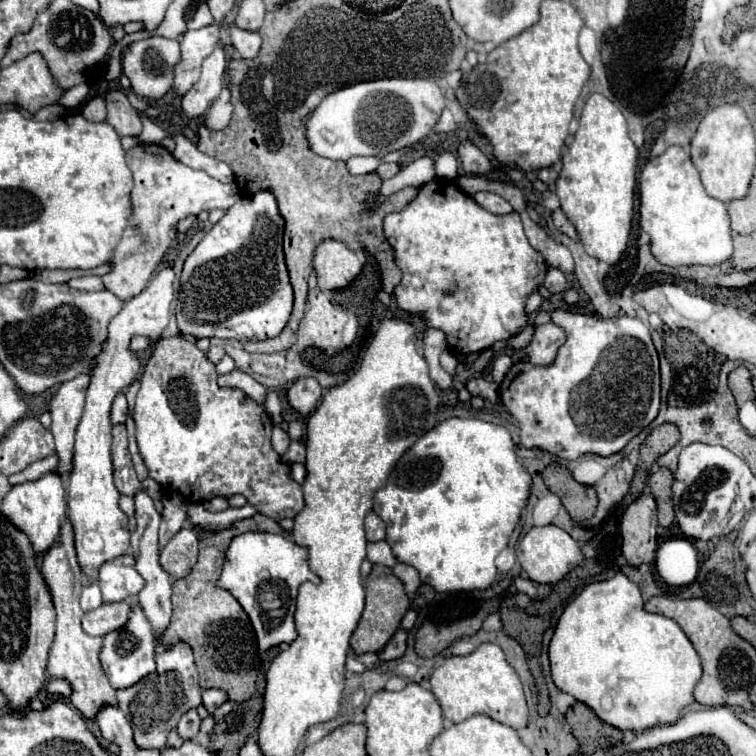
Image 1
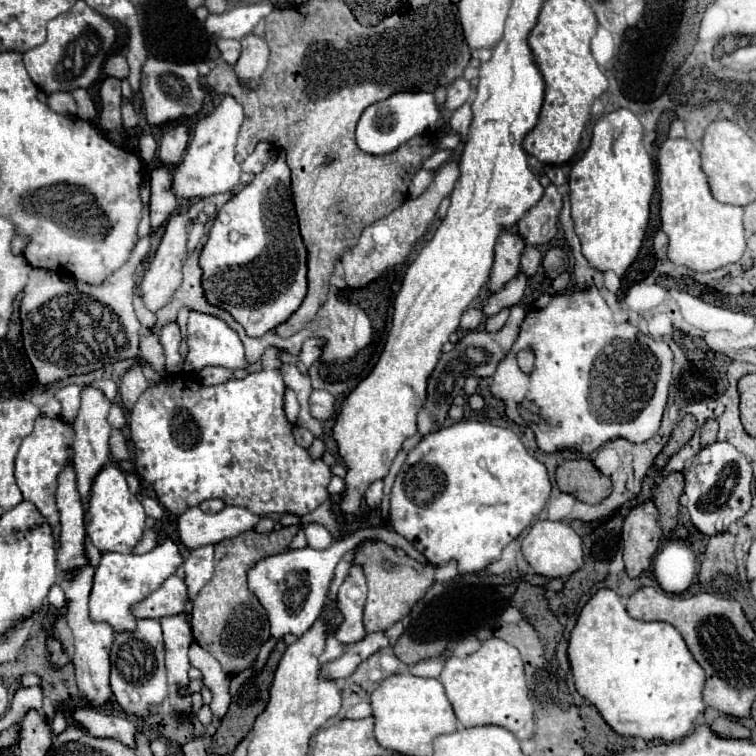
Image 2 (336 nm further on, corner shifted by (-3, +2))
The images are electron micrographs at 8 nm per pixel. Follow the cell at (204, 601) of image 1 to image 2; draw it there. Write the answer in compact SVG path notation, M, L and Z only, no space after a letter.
M282 527L272 533L260 535L256 531L244 531L232 539L224 539L216 545L214 577L200 589L192 607L192 635L196 643L206 649L224 669L244 671L256 659L260 647L270 639L266 611L254 593L246 587L246 571L266 555L288 549L298 527Z

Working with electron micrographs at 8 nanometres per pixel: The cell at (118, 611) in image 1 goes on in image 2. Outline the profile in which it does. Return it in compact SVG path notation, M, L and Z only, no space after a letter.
M168 577L160 589L132 607L132 615L138 619L160 619L166 615L178 615L186 605L186 585L180 577Z

